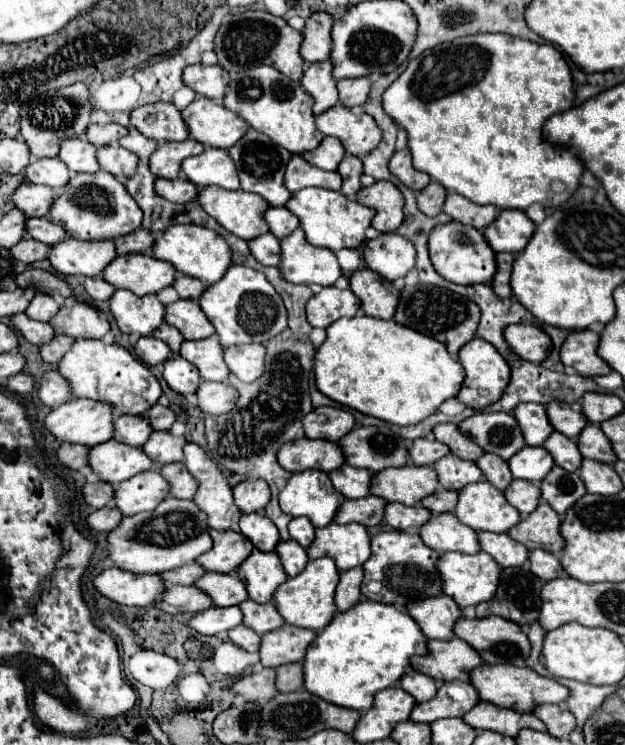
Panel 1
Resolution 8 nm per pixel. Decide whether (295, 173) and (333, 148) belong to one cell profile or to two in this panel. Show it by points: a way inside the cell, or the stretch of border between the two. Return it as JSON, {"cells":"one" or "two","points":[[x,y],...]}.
{"cells":"two","points":[[302,155],[303,159],[306,160],[307,163],[313,164],[315,167],[327,171],[337,171]]}

